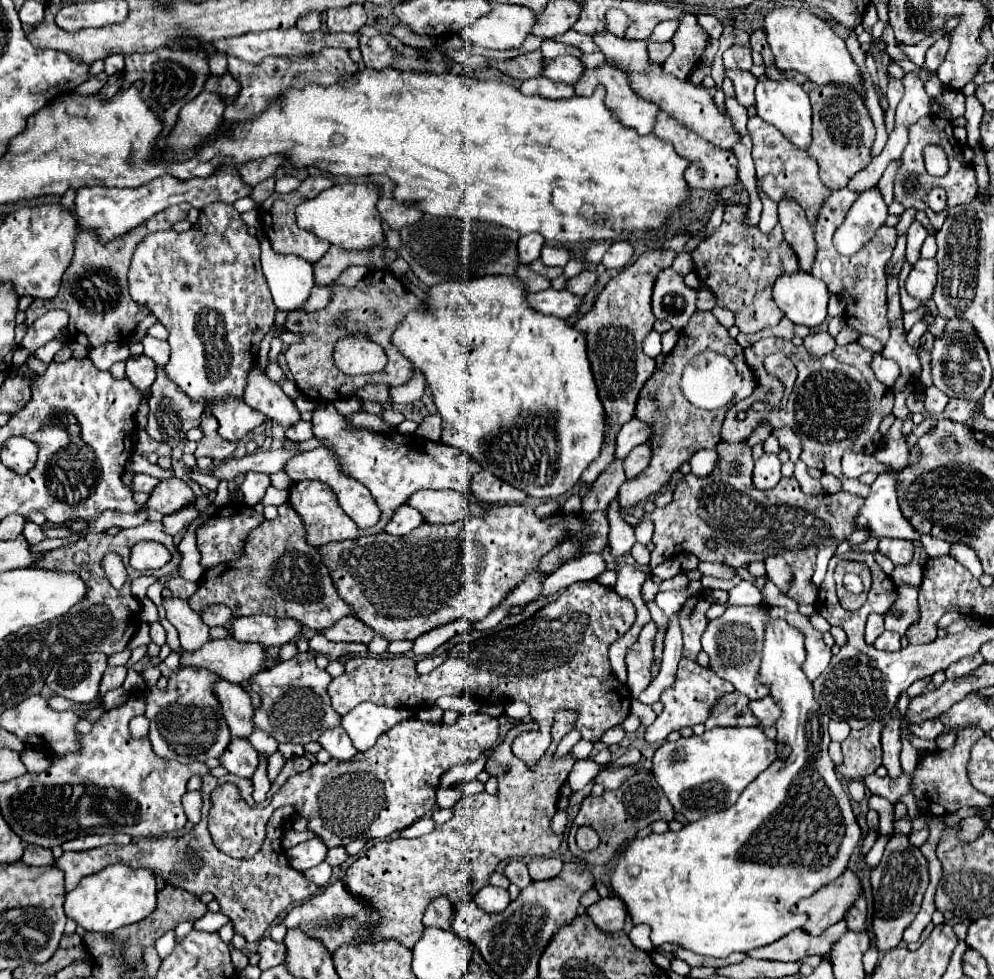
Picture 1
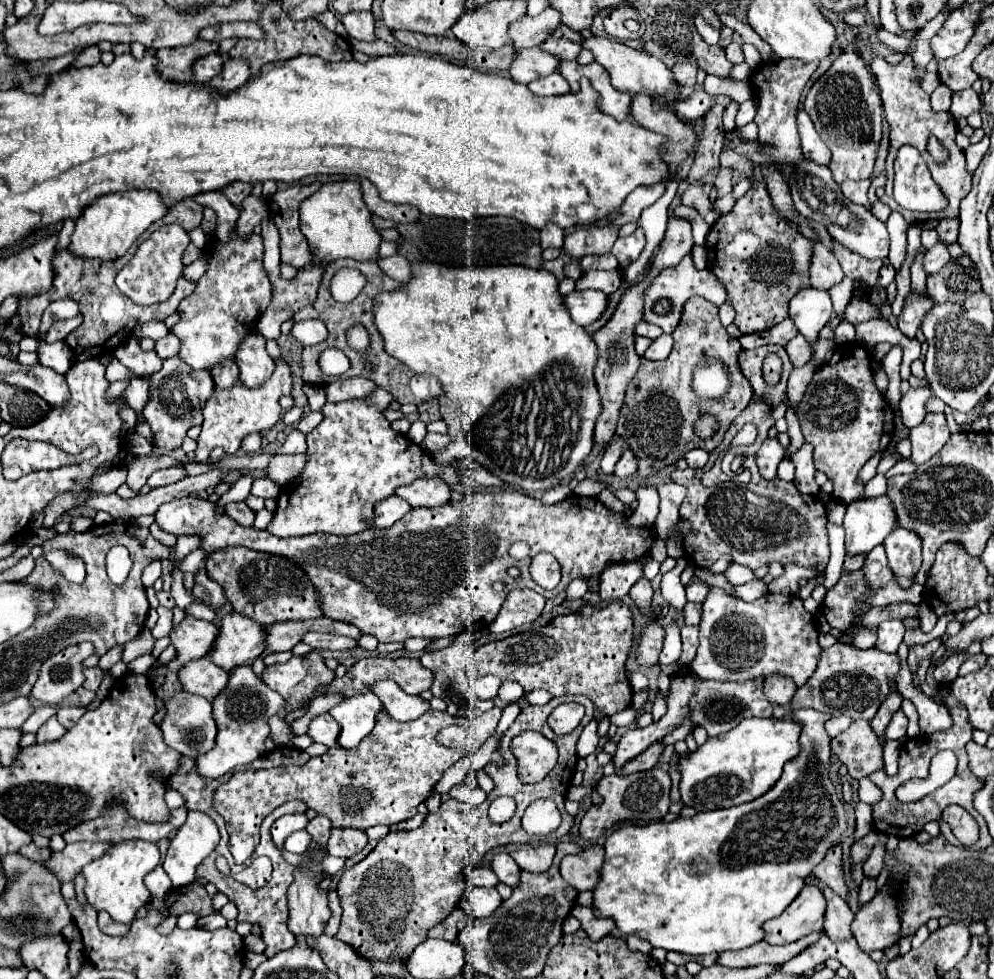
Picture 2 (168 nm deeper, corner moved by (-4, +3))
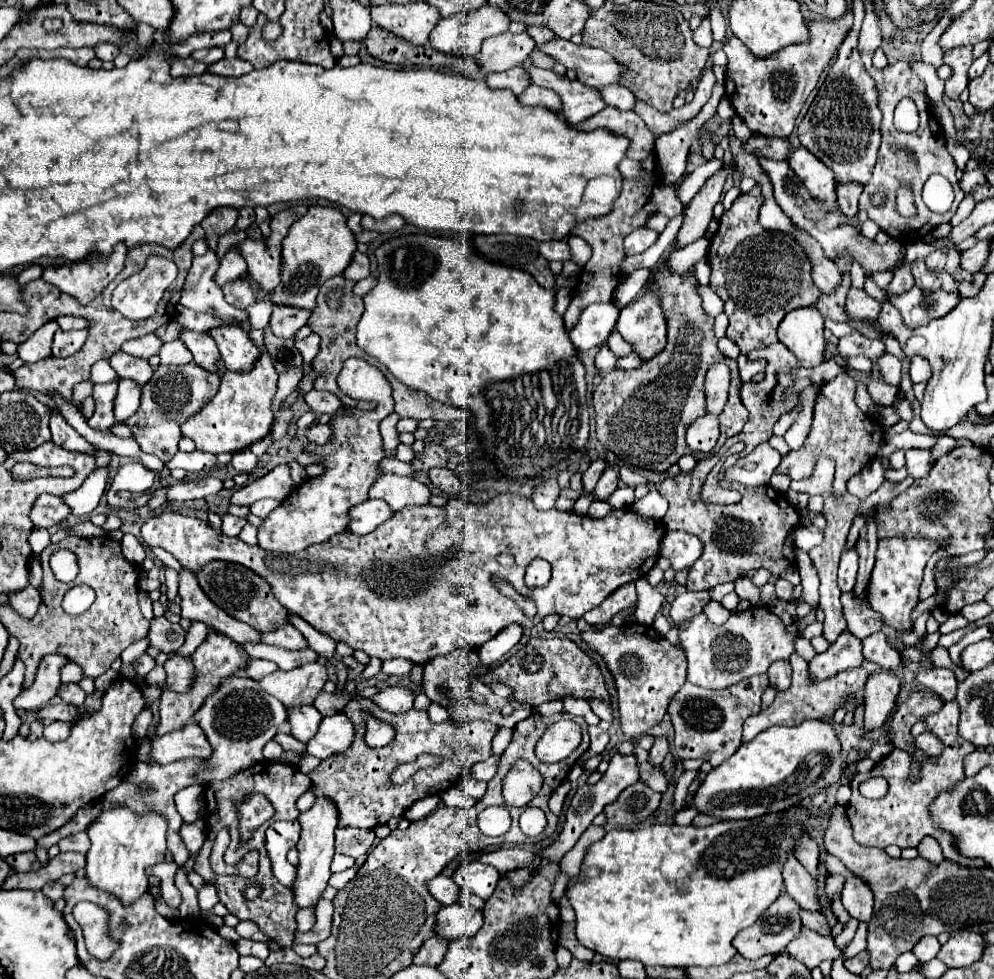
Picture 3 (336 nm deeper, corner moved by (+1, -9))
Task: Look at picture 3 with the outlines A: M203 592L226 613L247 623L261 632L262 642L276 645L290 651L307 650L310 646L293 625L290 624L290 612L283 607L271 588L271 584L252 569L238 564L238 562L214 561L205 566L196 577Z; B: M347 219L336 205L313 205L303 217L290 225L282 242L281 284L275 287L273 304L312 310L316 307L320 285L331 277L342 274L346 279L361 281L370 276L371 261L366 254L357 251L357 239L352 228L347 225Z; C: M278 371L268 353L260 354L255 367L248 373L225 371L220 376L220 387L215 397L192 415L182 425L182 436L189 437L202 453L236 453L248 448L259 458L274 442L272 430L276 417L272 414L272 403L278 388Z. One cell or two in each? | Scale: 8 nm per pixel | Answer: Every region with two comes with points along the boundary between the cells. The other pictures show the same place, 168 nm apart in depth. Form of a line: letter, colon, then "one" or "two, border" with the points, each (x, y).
A: two, border (289, 624), (287, 623), (276, 630), (261, 632)
B: two, border (357, 251), (350, 262), (343, 273)
C: two, border (273, 416), (269, 431), (262, 438), (253, 442), (248, 448)

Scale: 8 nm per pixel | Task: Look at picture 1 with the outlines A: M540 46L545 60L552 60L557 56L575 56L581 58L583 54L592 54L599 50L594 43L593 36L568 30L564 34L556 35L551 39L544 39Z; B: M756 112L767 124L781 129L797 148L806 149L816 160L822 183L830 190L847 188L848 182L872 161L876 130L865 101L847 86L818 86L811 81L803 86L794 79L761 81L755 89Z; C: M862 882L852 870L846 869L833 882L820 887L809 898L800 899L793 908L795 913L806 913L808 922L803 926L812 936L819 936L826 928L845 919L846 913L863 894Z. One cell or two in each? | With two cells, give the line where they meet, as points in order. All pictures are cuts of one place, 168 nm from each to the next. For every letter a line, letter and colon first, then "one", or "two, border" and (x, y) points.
A: two, border (551, 39), (573, 45), (583, 53)
B: two, border (802, 86), (809, 97), (812, 111), (811, 139), (806, 149)
C: one

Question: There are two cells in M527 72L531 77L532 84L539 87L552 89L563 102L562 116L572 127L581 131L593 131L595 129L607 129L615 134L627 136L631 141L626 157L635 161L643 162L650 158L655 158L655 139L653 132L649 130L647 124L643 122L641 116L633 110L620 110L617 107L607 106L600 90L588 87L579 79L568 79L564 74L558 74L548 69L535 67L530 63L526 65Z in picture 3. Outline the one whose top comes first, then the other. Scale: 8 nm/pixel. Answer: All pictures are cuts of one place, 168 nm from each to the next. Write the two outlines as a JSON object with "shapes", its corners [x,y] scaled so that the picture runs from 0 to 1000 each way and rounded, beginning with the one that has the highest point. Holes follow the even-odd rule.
{"shapes":[[[[529,66],[535,86],[555,91],[566,104],[565,118],[573,128],[588,126],[597,117],[602,117],[611,107],[604,92],[592,89],[582,81],[571,81],[567,76],[561,76],[551,70]]],[[[611,108],[602,117],[597,117],[588,126],[575,128],[575,130],[592,135],[607,131],[619,137],[631,139],[635,144],[631,161],[643,165],[659,161],[660,140],[640,113]]]]}

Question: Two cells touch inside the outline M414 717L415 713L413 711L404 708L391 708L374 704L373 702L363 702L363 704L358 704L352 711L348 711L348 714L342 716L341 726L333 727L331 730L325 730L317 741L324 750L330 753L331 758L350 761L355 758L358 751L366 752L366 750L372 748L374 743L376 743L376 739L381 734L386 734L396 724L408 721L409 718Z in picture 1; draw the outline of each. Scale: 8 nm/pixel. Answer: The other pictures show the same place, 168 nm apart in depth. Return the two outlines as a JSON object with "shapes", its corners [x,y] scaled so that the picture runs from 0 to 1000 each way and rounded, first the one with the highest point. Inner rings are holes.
{"shapes":[[[[365,717],[344,731],[343,741],[350,749],[355,762],[362,768],[368,768],[376,762],[383,750],[388,750],[398,740],[416,732],[415,726],[406,723],[393,723],[375,717]]],[[[344,741],[327,746],[319,757],[326,766],[332,769],[333,774],[339,774],[343,777],[355,776],[361,767],[355,762],[354,756]]]]}

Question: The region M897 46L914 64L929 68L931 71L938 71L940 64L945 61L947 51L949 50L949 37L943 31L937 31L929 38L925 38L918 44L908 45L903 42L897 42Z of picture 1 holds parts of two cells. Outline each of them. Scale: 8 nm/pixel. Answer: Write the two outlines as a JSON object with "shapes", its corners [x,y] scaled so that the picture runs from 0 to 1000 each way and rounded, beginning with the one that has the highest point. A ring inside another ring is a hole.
{"shapes":[[[[943,32],[935,39],[931,39],[930,41],[924,43],[924,45],[913,46],[909,45],[908,43],[902,43],[902,47],[909,55],[911,55],[916,63],[920,63],[920,65],[931,69],[930,60],[932,52],[934,49],[936,49],[936,47],[938,47],[939,43],[942,43],[942,41],[949,37],[949,35],[951,35],[951,33]]],[[[949,35],[942,43],[939,43],[938,47],[932,52],[931,68],[943,74],[946,65],[951,62],[955,46],[957,46],[957,42],[955,42],[955,38],[952,35]]]]}

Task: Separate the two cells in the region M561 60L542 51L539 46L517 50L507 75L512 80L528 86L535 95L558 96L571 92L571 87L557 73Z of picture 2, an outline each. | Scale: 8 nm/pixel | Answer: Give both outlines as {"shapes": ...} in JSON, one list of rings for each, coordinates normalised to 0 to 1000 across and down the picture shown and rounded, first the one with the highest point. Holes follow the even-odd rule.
{"shapes":[[[[542,47],[527,49],[520,51],[510,77],[515,82],[530,87],[542,79],[560,74],[563,63],[564,61],[545,52]]],[[[557,74],[551,78],[542,79],[538,83],[530,86],[531,91],[538,97],[544,98],[561,98],[569,97],[574,94],[574,89],[562,75]]]]}

